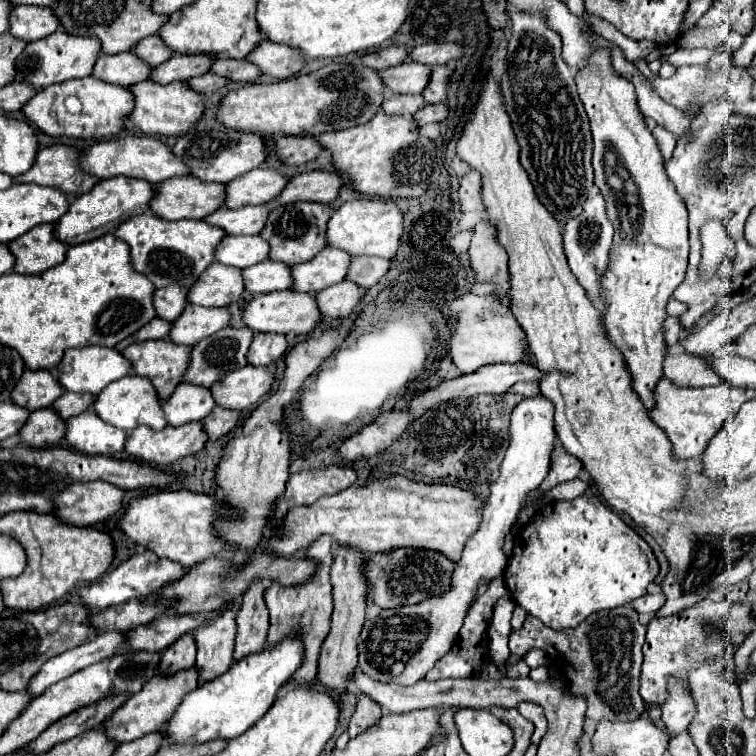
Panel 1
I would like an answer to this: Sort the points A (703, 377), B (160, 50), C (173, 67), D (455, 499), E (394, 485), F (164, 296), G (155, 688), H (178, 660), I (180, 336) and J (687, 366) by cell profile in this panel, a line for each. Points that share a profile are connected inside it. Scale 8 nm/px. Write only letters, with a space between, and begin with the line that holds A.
A J
B
C
D E
F
G
H
I

